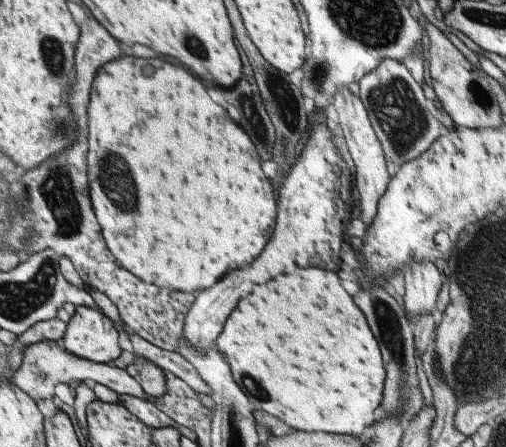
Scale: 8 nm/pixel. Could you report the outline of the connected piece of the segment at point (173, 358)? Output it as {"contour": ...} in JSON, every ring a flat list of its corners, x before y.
{"contour":[[132,330,128,333,128,338,133,345,135,355,142,354,146,359,156,362,168,373,174,373,186,380,186,383,190,384,194,392,212,394,210,387,206,385,203,379,200,379,198,371,190,365,190,361,182,354,158,347]]}

